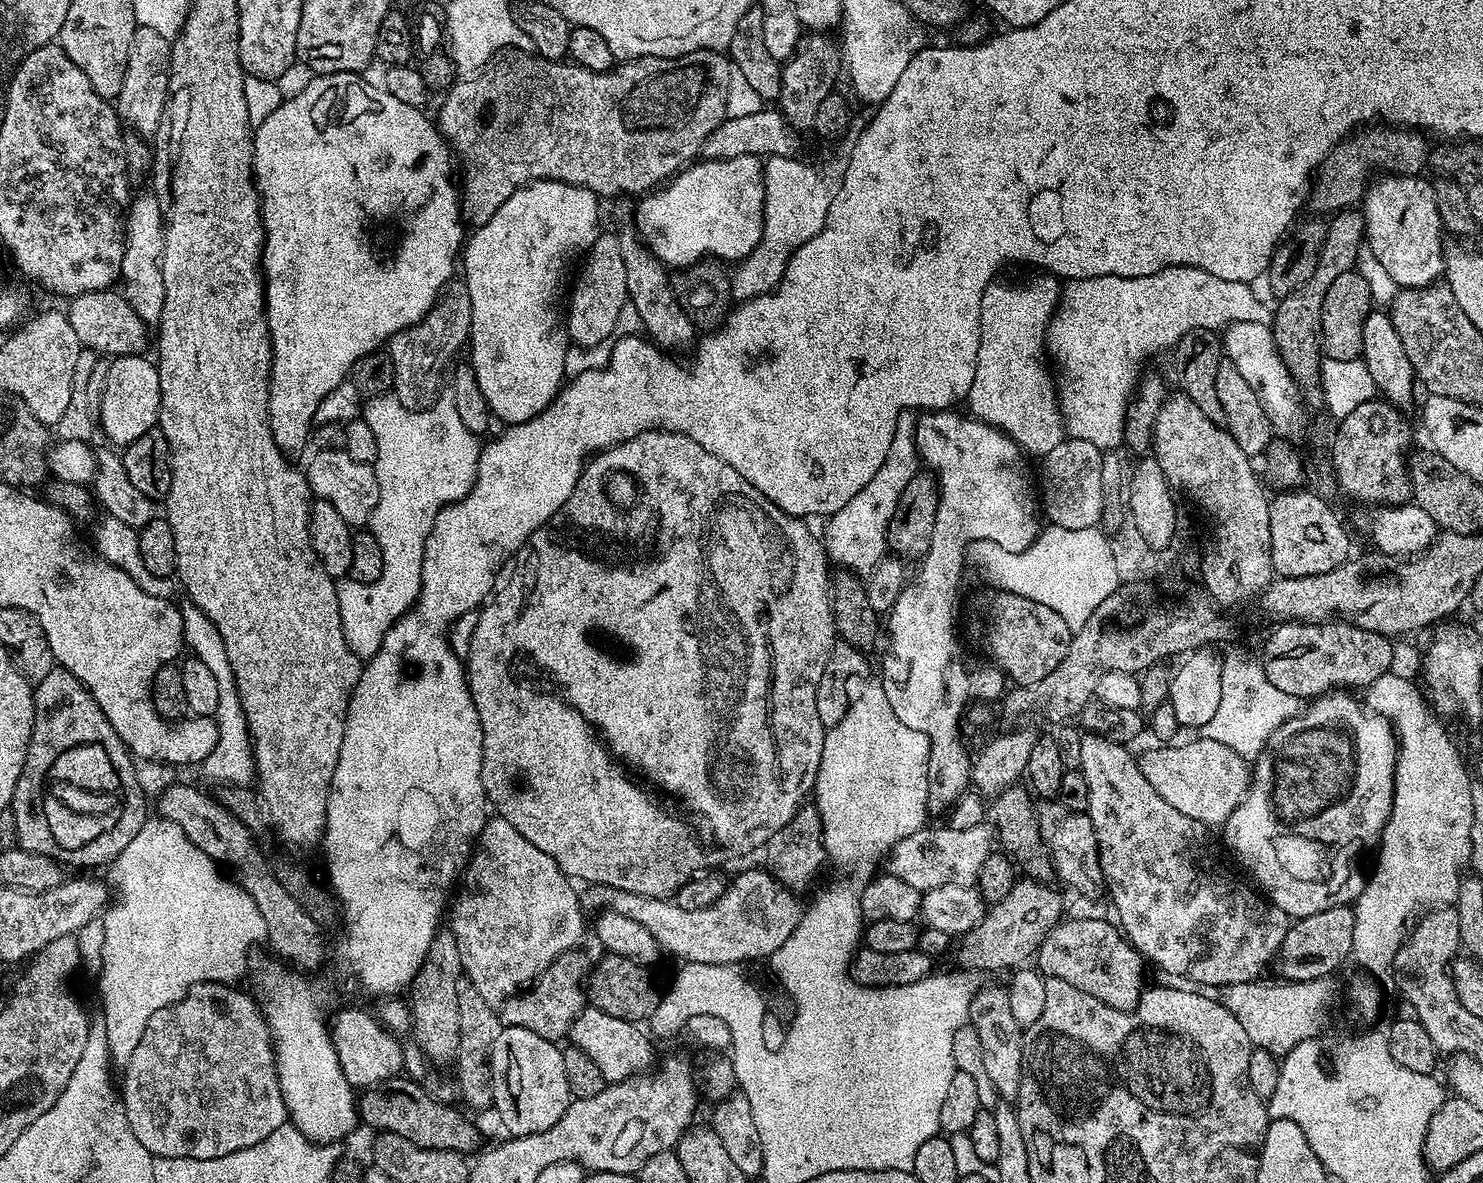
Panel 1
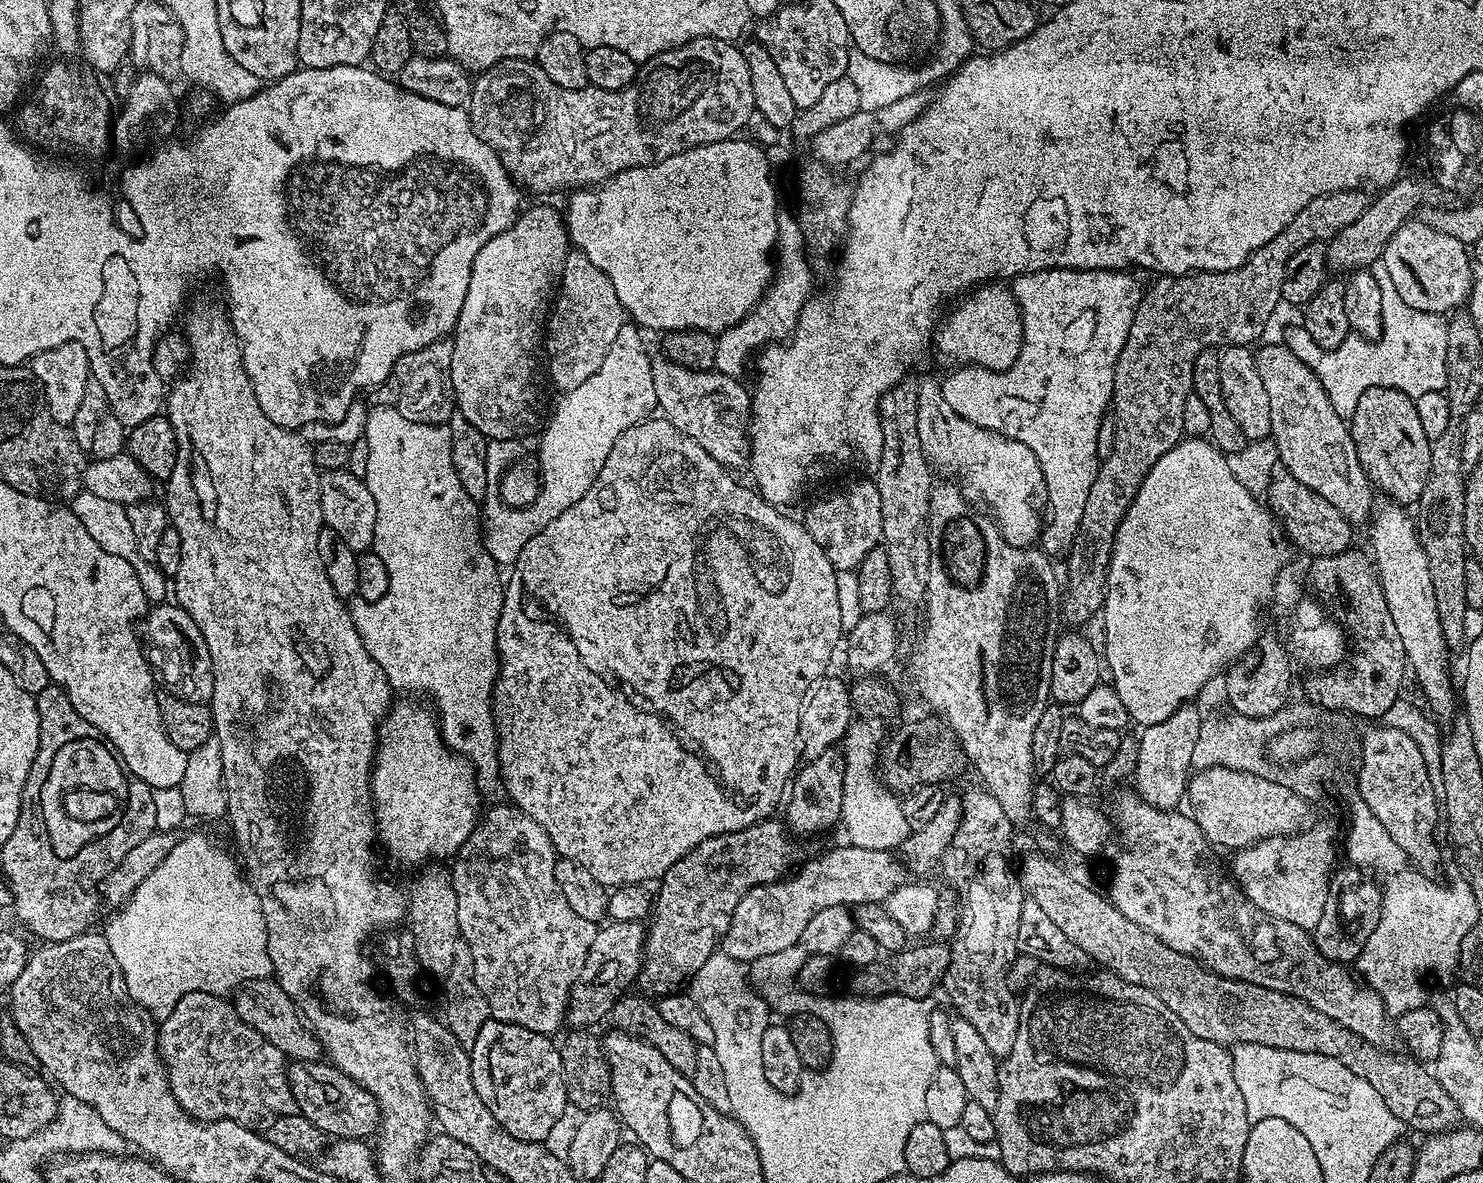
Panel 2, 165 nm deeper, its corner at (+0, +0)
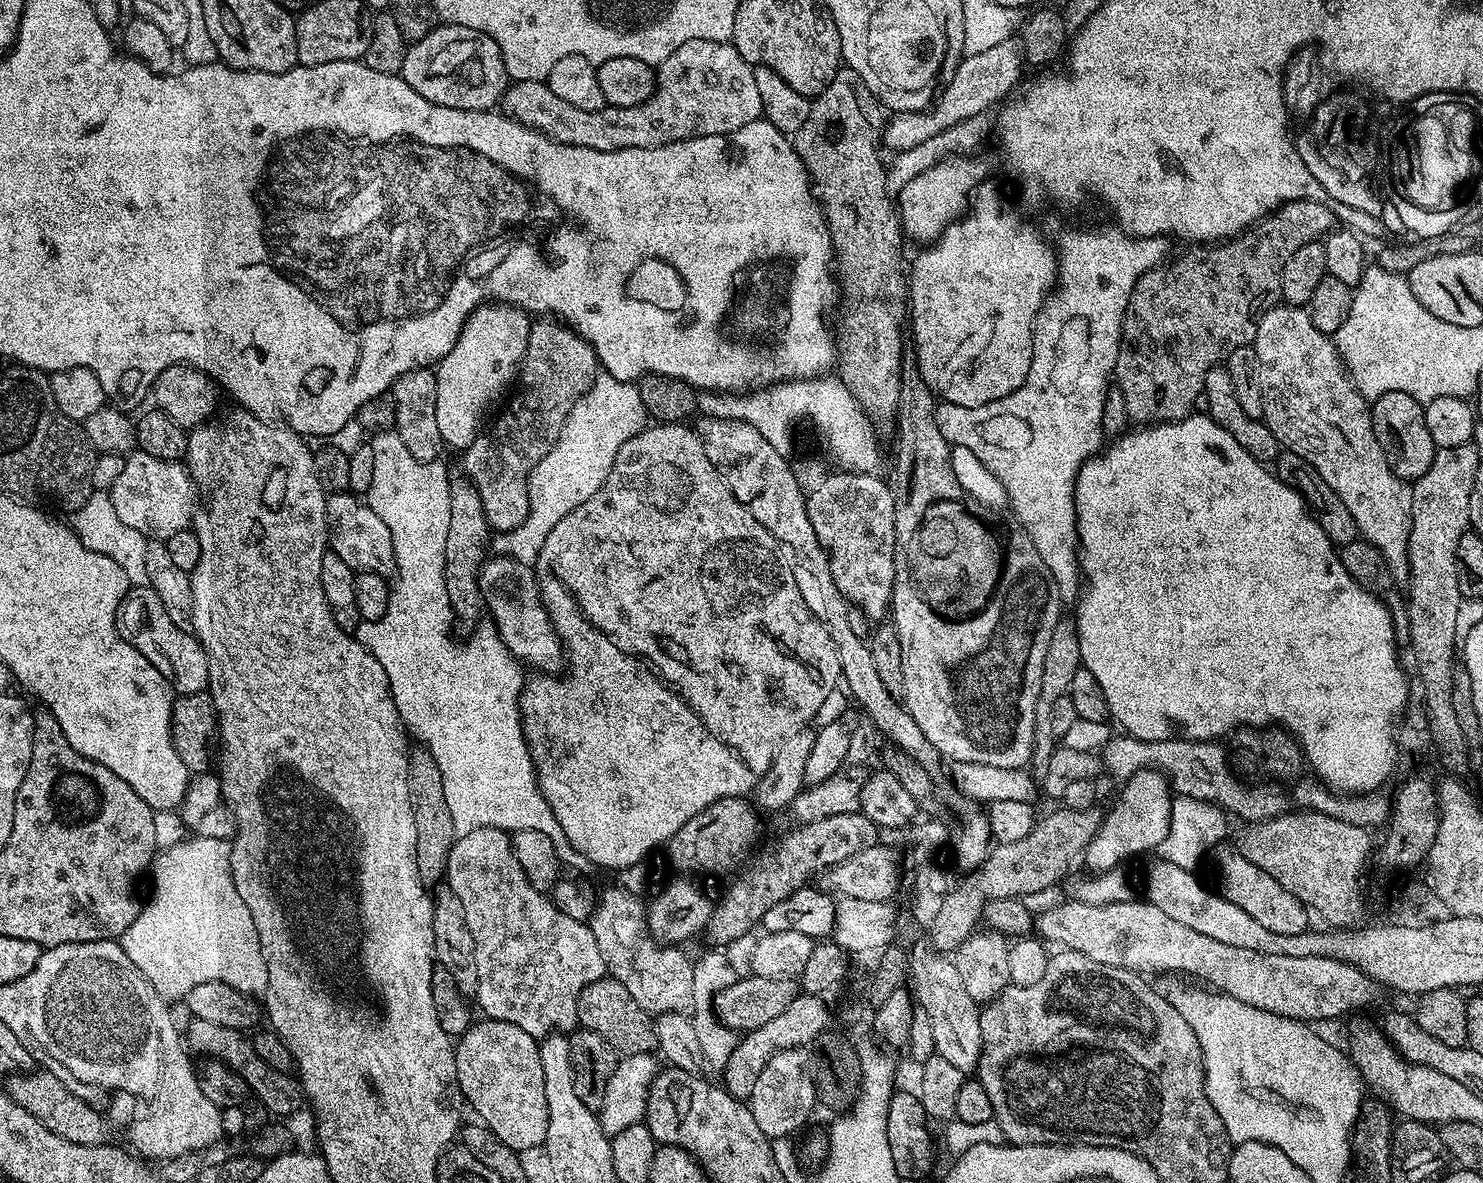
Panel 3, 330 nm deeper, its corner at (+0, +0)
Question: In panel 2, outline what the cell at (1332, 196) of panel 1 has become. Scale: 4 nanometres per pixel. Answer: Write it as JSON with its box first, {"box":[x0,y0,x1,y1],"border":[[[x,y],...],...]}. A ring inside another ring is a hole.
{"box":[1062,186,1370,626],"border":[[[1344,186],[1341,192],[1333,192],[1328,190],[1323,196],[1314,198],[1314,202],[1310,202],[1306,206],[1302,206],[1302,210],[1298,210],[1298,214],[1294,218],[1294,222],[1290,222],[1290,226],[1286,226],[1286,230],[1282,230],[1282,234],[1278,234],[1274,238],[1270,238],[1270,242],[1266,242],[1266,246],[1262,246],[1258,250],[1254,250],[1254,254],[1250,254],[1250,258],[1246,258],[1246,262],[1242,262],[1242,266],[1238,266],[1234,270],[1222,270],[1221,272],[1190,272],[1186,276],[1165,276],[1161,275],[1152,285],[1147,285],[1146,291],[1141,295],[1140,304],[1136,308],[1134,314],[1134,322],[1130,322],[1130,334],[1126,338],[1126,346],[1122,346],[1120,357],[1116,363],[1114,370],[1114,390],[1112,391],[1112,402],[1110,405],[1110,414],[1115,418],[1114,426],[1114,450],[1110,450],[1110,454],[1103,457],[1098,474],[1094,478],[1094,486],[1090,486],[1090,494],[1086,494],[1086,507],[1082,509],[1082,522],[1078,522],[1078,534],[1074,538],[1074,546],[1068,551],[1066,563],[1068,563],[1068,580],[1066,576],[1066,595],[1062,600],[1062,620],[1068,626],[1080,626],[1076,624],[1084,624],[1087,620],[1097,619],[1098,613],[1104,607],[1104,595],[1108,593],[1108,567],[1112,561],[1114,554],[1114,542],[1116,541],[1116,531],[1122,522],[1122,518],[1126,518],[1126,510],[1130,510],[1130,506],[1134,502],[1134,498],[1138,494],[1138,490],[1142,486],[1142,482],[1146,478],[1146,474],[1150,474],[1150,470],[1154,466],[1154,462],[1158,462],[1158,458],[1162,458],[1162,454],[1166,454],[1175,444],[1180,443],[1185,435],[1183,430],[1183,407],[1186,403],[1188,395],[1193,393],[1192,390],[1192,371],[1194,370],[1194,362],[1192,359],[1202,350],[1207,348],[1219,349],[1221,346],[1252,346],[1257,343],[1256,339],[1264,332],[1264,323],[1271,318],[1276,312],[1276,307],[1281,307],[1282,301],[1282,282],[1284,277],[1288,275],[1288,266],[1294,254],[1298,254],[1298,250],[1302,250],[1307,244],[1317,242],[1327,242],[1334,238],[1334,234],[1338,234],[1338,230],[1342,230],[1346,226],[1350,226],[1350,222],[1362,218],[1362,214],[1368,209],[1370,196],[1364,192],[1355,192],[1352,188]]]}

